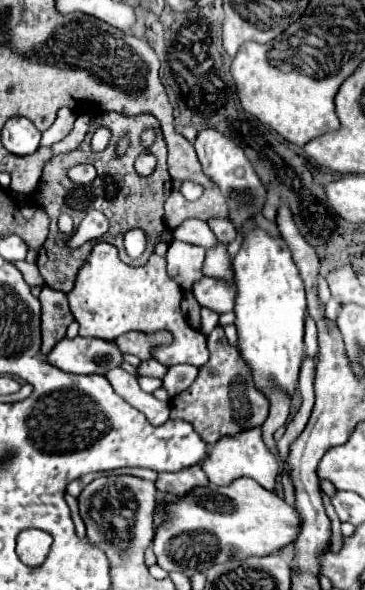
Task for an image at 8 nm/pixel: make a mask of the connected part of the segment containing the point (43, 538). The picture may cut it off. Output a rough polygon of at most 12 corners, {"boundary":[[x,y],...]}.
{"boundary":[[42,529],[19,533],[16,553],[38,567],[48,557],[52,537]]}

